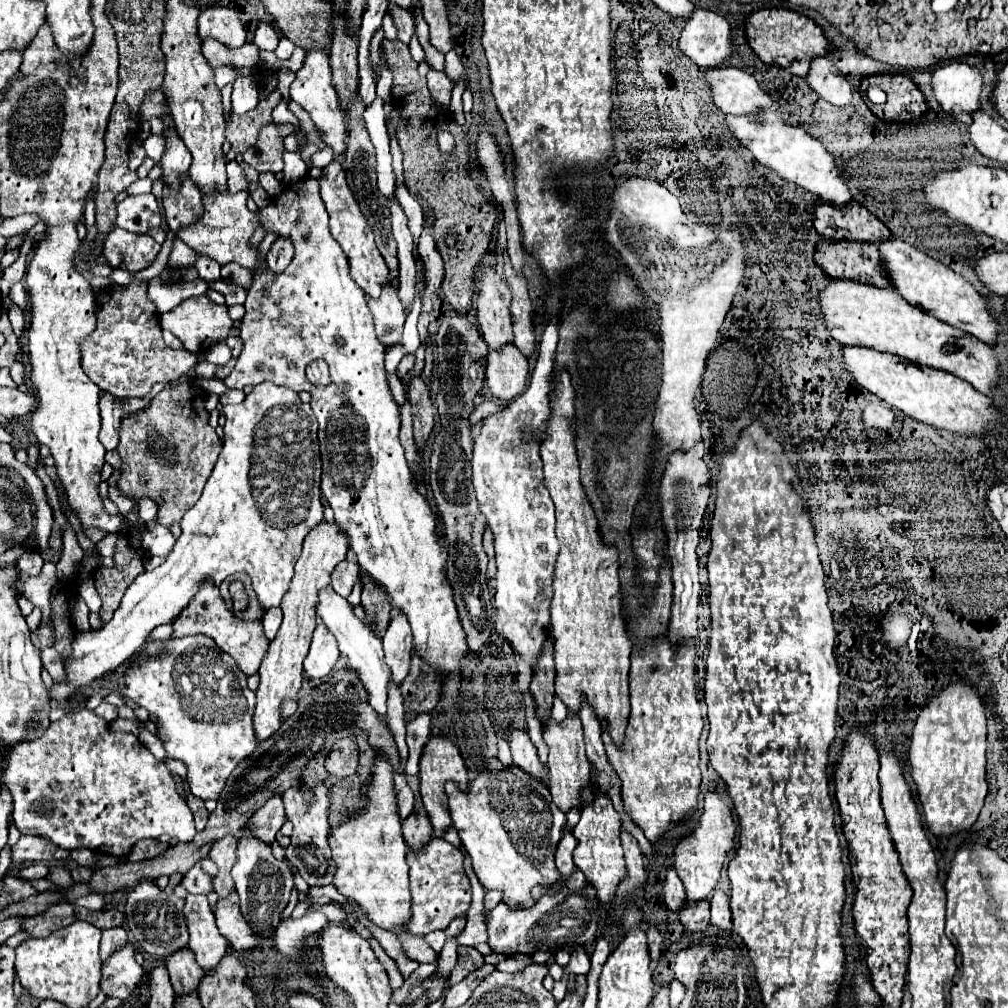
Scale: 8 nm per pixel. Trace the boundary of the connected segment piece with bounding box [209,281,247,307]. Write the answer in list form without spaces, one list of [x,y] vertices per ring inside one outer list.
[[[213,281],[213,283],[209,283],[209,287],[225,295],[225,299],[227,299],[227,307],[231,307],[231,305],[243,305],[243,303],[245,303],[247,291],[245,291],[243,287],[239,287],[239,285],[235,285],[235,283]]]

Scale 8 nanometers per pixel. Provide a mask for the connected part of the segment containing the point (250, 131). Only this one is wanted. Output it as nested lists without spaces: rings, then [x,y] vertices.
[[[275,89],[271,95],[267,95],[265,99],[259,99],[257,107],[245,115],[229,115],[227,119],[227,141],[231,143],[231,147],[237,153],[245,153],[249,147],[253,147],[257,143],[257,135],[259,131],[273,123],[271,119],[271,111],[283,101],[283,95],[279,93],[279,89]]]

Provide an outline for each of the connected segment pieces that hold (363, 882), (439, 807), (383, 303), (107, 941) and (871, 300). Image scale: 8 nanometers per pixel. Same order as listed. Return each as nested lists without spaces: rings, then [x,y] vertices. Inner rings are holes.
[[[379,755],[375,759],[373,775],[363,785],[363,795],[369,799],[369,807],[347,819],[341,827],[329,831],[329,845],[333,861],[337,863],[337,891],[355,901],[363,915],[381,929],[395,933],[401,941],[401,949],[407,959],[421,963],[433,963],[435,951],[425,943],[423,937],[405,931],[411,917],[411,893],[409,893],[409,867],[405,861],[407,845],[401,835],[401,823],[397,815],[397,795],[393,789],[393,767]]]
[[[435,737],[431,739],[421,755],[421,771],[419,771],[419,779],[421,779],[421,797],[423,797],[423,809],[427,813],[427,817],[431,819],[433,831],[437,833],[445,833],[453,823],[451,823],[451,815],[449,815],[449,807],[447,807],[447,793],[445,793],[445,783],[453,781],[461,791],[469,791],[469,779],[467,779],[467,769],[465,763],[459,755],[459,749],[455,747],[455,743],[451,739],[445,737]]]
[[[389,285],[381,299],[367,299],[367,305],[375,319],[375,331],[377,339],[389,349],[401,343],[403,337],[403,325],[405,325],[405,313],[401,307],[401,301],[397,297],[397,291]]]
[[[113,927],[109,931],[103,931],[103,939],[101,939],[101,959],[103,963],[107,963],[107,959],[121,949],[125,943],[129,941],[127,931],[123,927]]]
[[[831,279],[819,293],[821,317],[829,335],[839,343],[873,347],[877,351],[889,351],[913,363],[921,363],[933,369],[943,369],[965,381],[977,391],[989,395],[995,391],[999,379],[999,363],[995,351],[981,343],[973,335],[965,335],[961,329],[949,327],[931,315],[925,315],[919,307],[905,303],[891,287],[875,287],[851,279]]]

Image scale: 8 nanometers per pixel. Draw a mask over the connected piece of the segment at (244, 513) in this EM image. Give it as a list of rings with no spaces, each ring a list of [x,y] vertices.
[[[263,381],[263,383],[255,385],[253,391],[245,397],[243,403],[239,403],[239,405],[225,405],[225,407],[223,407],[223,413],[225,413],[225,427],[223,427],[223,431],[225,431],[225,441],[223,441],[223,449],[221,449],[221,453],[219,453],[217,465],[215,465],[215,469],[213,469],[213,473],[211,473],[211,477],[209,477],[209,481],[207,481],[207,485],[205,485],[205,489],[203,489],[199,501],[185,513],[185,517],[183,517],[183,521],[181,521],[183,533],[181,533],[181,537],[177,539],[173,551],[169,553],[169,557],[165,559],[163,565],[159,565],[159,567],[153,569],[153,571],[141,573],[141,575],[129,585],[129,589],[127,589],[125,595],[123,595],[123,601],[121,601],[119,609],[115,611],[113,619],[111,619],[103,629],[99,629],[99,631],[93,631],[93,629],[91,629],[89,633],[77,633],[77,635],[75,635],[75,639],[73,639],[73,643],[71,643],[71,651],[69,651],[69,655],[67,655],[67,659],[65,659],[65,675],[67,675],[67,677],[65,677],[63,683],[53,683],[53,689],[49,691],[49,699],[51,699],[51,701],[65,701],[65,699],[71,699],[79,689],[83,689],[83,687],[91,685],[93,681],[105,677],[105,675],[111,673],[115,667],[119,667],[123,661],[131,659],[133,653],[137,653],[137,649],[147,641],[149,633],[151,633],[157,625],[171,623],[171,621],[187,607],[187,603],[193,599],[193,595],[201,589],[205,577],[211,577],[211,579],[213,579],[213,585],[221,585],[221,573],[241,573],[241,571],[245,571],[245,573],[251,577],[251,583],[253,583],[253,589],[255,589],[255,593],[257,593],[257,597],[259,597],[261,607],[269,609],[269,607],[279,607],[279,605],[281,605],[283,595],[289,591],[289,583],[291,583],[293,573],[295,573],[295,563],[297,563],[297,559],[299,559],[299,555],[301,555],[303,539],[305,539],[305,535],[323,519],[323,505],[321,505],[321,499],[319,499],[319,497],[321,497],[321,489],[319,489],[319,483],[321,483],[321,455],[319,455],[319,439],[317,439],[317,419],[315,419],[315,415],[313,415],[313,411],[311,411],[311,405],[309,405],[309,403],[303,403],[303,401],[299,399],[299,393],[297,393],[297,391],[287,389],[287,387],[283,387],[283,385],[275,385],[275,383],[271,383],[271,381]]]

